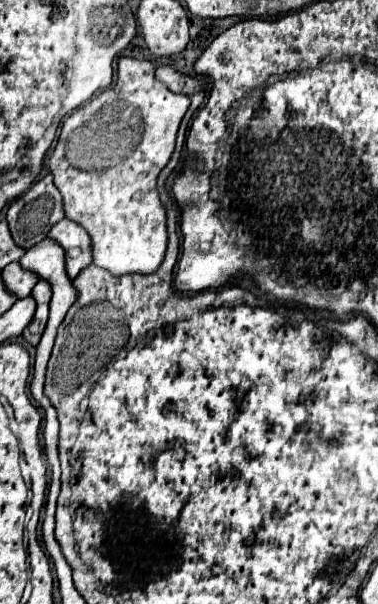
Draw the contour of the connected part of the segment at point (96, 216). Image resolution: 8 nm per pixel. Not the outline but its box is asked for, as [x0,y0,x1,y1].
[45,53,190,275]

